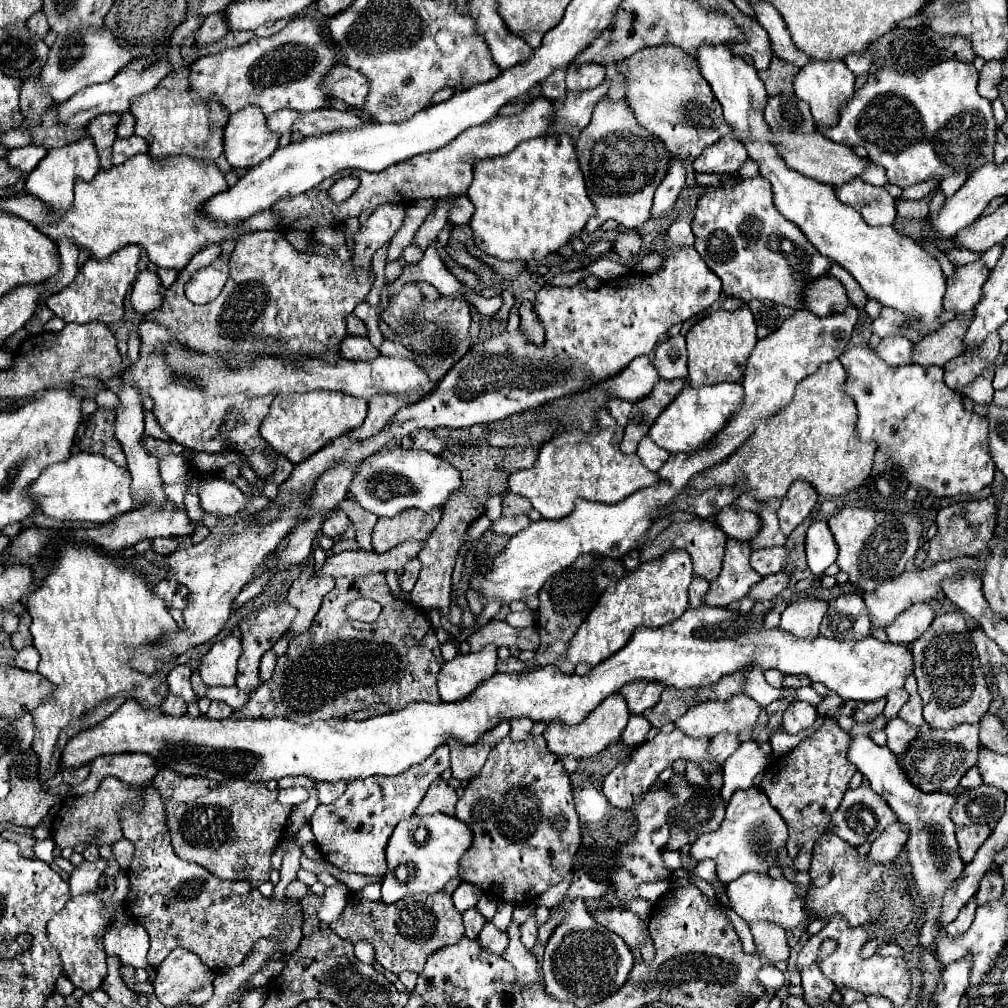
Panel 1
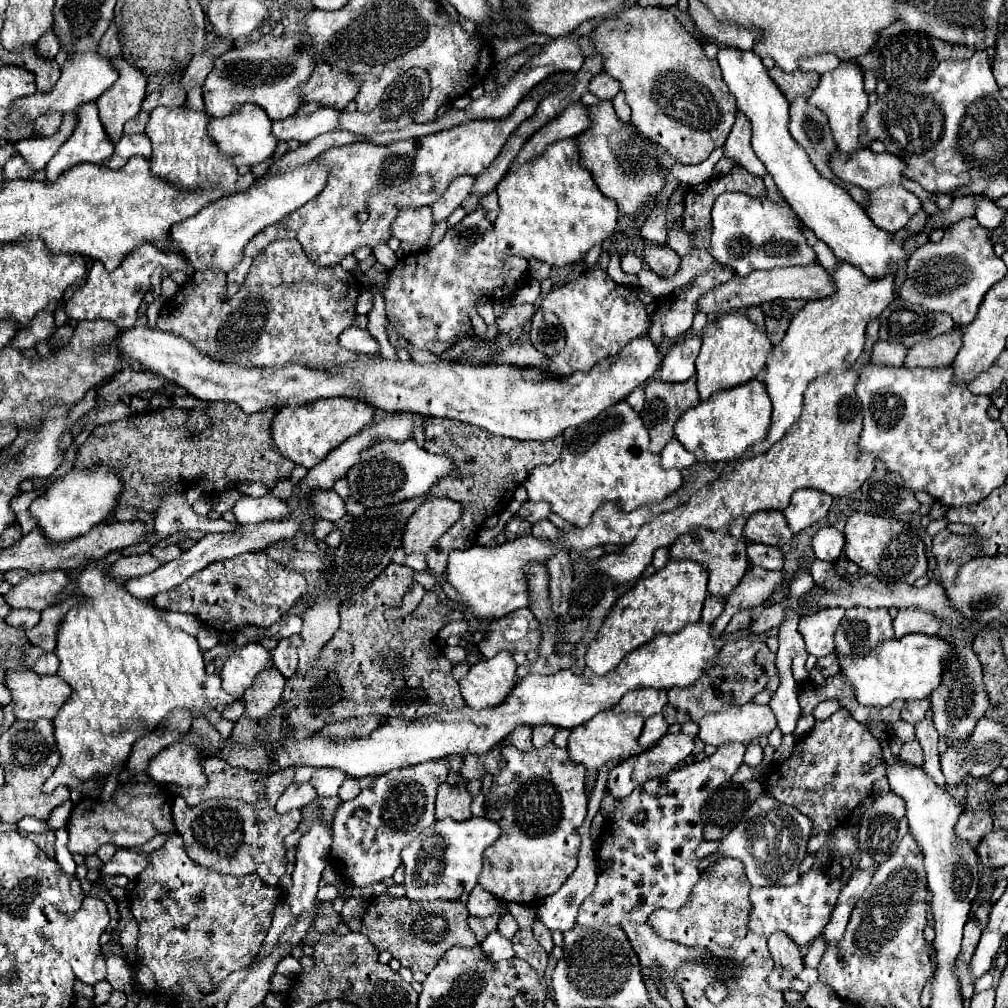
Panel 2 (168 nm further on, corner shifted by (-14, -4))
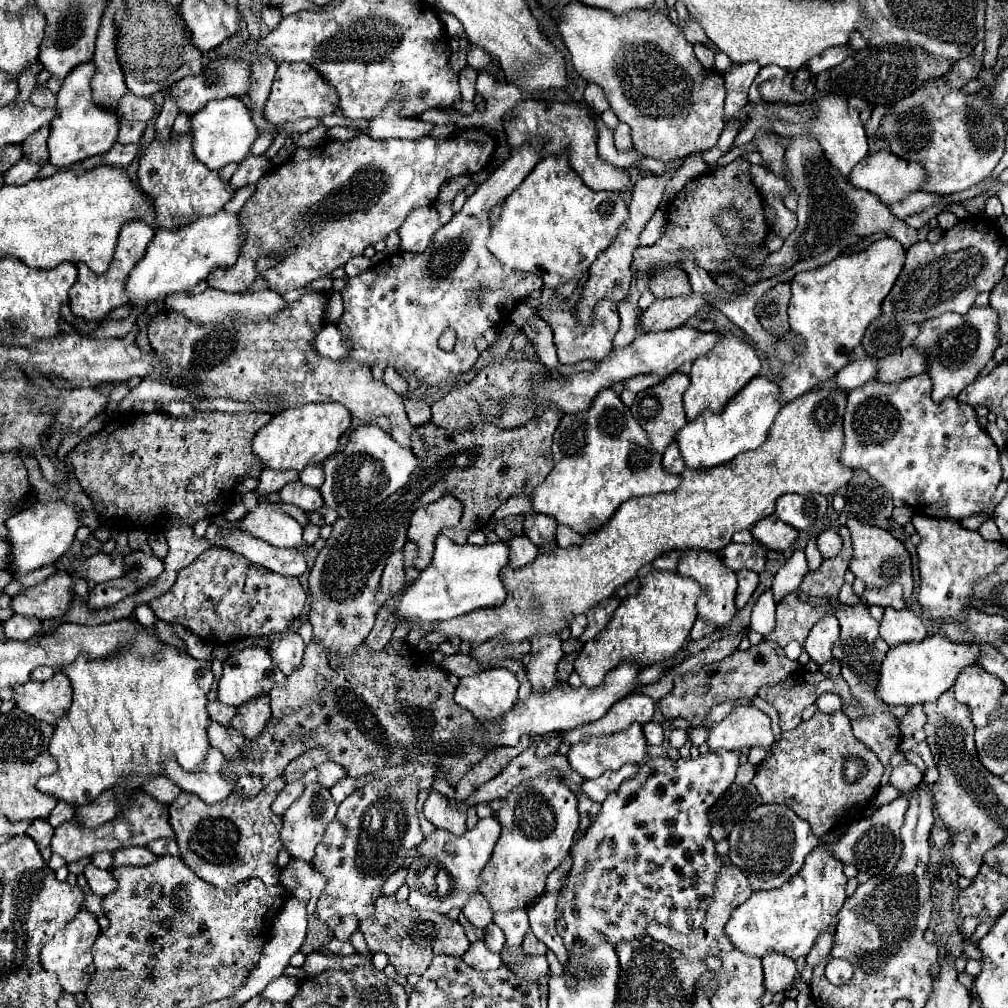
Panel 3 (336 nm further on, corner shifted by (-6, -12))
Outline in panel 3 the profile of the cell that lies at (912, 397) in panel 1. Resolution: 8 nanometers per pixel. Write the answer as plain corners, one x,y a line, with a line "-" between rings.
920,374
896,384
870,380
868,384
852,390
848,394
844,414
844,448
840,462
848,468
866,470
892,494
892,498
906,502
916,514
964,520
990,504
996,486
1002,480
998,448
988,432
980,428
972,406
962,406
956,398
948,398
936,404
930,398
930,388
932,380
926,374

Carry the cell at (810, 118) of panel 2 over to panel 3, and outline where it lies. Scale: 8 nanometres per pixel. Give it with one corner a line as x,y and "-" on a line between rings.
794,136
784,154
784,168
786,178
798,192
798,226
784,240
784,246
766,258
762,268
792,266
800,260
814,258
826,252
828,248
850,236
866,238
870,234
884,232
886,236
892,236
902,242
904,248
910,248
914,242
918,242
918,230
906,226
902,220
892,216
888,206
884,202
878,202
876,194
852,186
836,168
828,164
820,144
814,138

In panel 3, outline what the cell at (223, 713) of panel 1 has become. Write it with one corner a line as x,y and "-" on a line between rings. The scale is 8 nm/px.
218,700
208,702
208,704
206,704
206,710
208,710
210,718
212,718
214,722
222,724
222,726
230,726
230,720
232,720
234,714
236,714
236,708
228,708
228,706
220,704

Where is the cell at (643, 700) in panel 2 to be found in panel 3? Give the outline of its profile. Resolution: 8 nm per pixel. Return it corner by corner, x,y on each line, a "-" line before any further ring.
634,692
620,702
616,702
600,720
588,722
584,726
562,733
562,738
568,745
577,744
586,736
604,736
604,734
616,734
626,730
632,722
646,724
652,720
654,714
654,700
646,694

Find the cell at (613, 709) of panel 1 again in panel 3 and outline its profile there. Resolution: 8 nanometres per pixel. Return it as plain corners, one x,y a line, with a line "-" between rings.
632,724
624,732
616,732
616,734
608,734
608,736
590,736
590,738
584,738
582,742
570,746
568,762
570,762
572,770
576,770
582,778
598,778
606,770
618,770
624,764
640,764
646,758
646,754
648,754
648,744
646,744
642,726

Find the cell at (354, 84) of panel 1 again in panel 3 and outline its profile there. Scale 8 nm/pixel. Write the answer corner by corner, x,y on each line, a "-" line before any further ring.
282,62
276,70
270,96
264,106
264,118
276,126
296,122
300,118
324,118
338,106
338,94
324,78
306,62

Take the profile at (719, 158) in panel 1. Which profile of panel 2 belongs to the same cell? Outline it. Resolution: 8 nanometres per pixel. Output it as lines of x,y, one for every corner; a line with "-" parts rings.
740,112
736,114
736,124
722,150
724,150
726,158
730,158
734,164
746,168
750,174
754,174
754,176
766,174
764,164
758,160
758,156
754,154
754,150
750,146
750,124

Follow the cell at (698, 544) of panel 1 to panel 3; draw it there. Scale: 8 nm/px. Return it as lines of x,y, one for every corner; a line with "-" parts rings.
686,550
680,564
678,564
678,572
682,576
694,578
700,586
702,586
702,594
698,596
698,618
720,626
726,626
734,614
736,614
736,604
734,604
734,596
736,596
736,574
720,560
720,556
716,552
692,552

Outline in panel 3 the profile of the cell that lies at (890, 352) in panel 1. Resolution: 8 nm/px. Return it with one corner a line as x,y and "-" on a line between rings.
864,356
860,360
852,360
834,376
834,382
840,390
850,392
850,390
866,384
868,380
876,378
876,364
878,364
878,358
874,358
874,356

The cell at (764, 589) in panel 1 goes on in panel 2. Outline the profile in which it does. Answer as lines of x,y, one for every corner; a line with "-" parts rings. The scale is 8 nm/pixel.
754,566
746,572
742,582
734,588
734,592
726,598
724,612
714,622
714,632
724,632
730,618
746,608
756,608
766,604
776,590
780,590
784,582
782,572
770,572
760,566

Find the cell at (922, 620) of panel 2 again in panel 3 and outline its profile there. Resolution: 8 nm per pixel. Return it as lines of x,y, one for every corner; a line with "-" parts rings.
886,608
880,620
880,636
888,646
898,646
904,642
920,642
926,638
924,622
912,610

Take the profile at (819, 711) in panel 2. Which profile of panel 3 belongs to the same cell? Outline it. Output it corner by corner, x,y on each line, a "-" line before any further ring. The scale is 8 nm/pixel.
822,694
822,696
816,700
816,706
818,706
820,712
830,714
830,712
836,712
836,710
842,708
842,698
836,696
836,694

